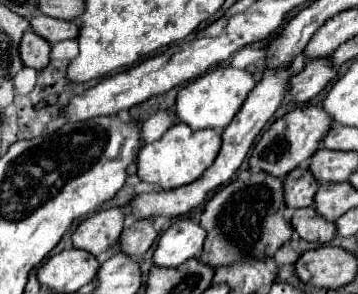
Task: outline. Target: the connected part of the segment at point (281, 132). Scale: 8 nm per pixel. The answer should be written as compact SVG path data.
M319 105L313 107L297 107L293 111L289 111L287 115L283 115L281 119L277 119L255 143L253 153L249 157L249 169L251 171L263 171L269 173L277 179L283 179L289 171L293 171L297 165L301 165L303 161L307 161L313 151L319 147L321 139L325 137L325 131L329 131L331 127L331 119L325 115L325 111L321 111Z

